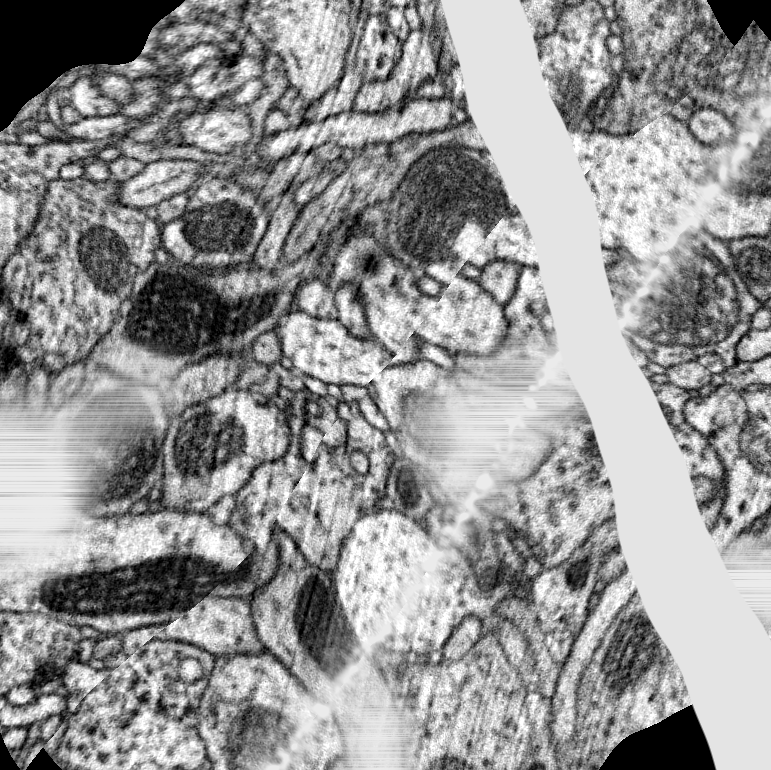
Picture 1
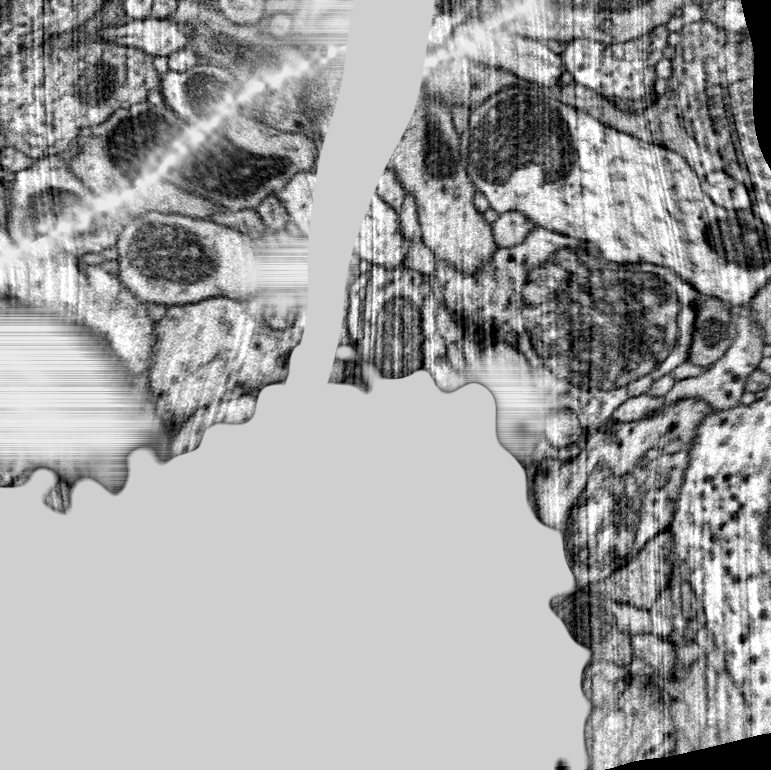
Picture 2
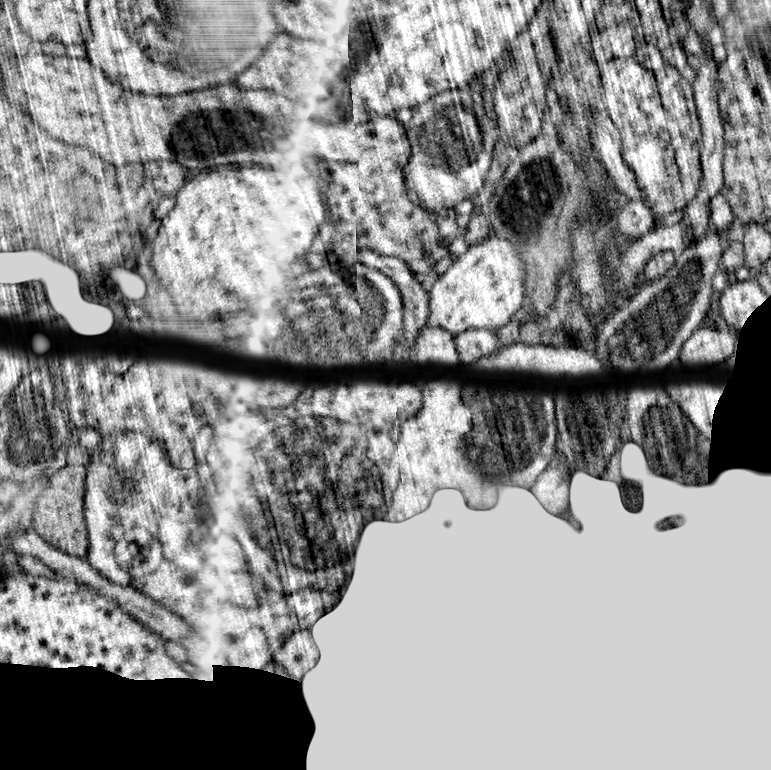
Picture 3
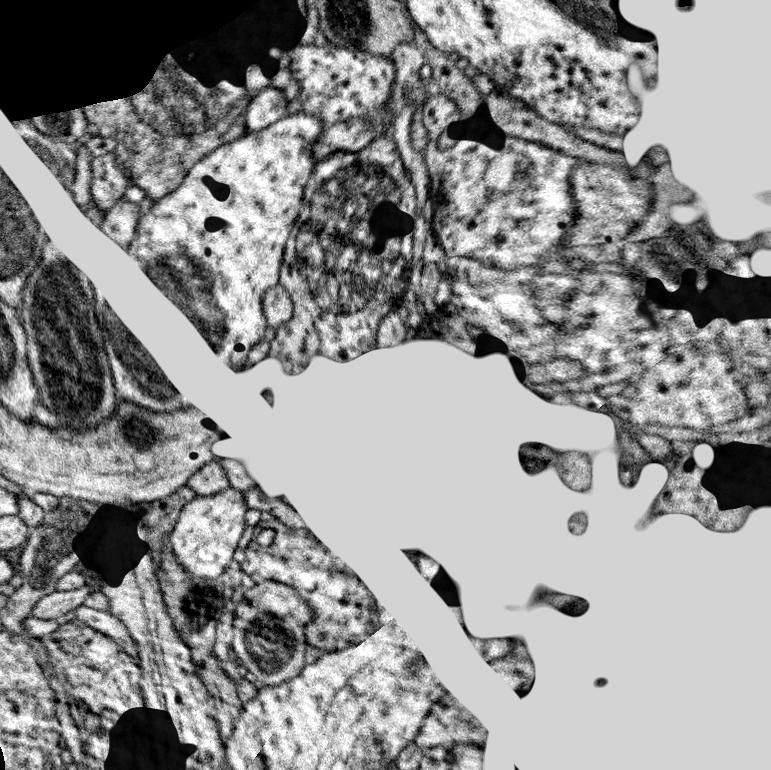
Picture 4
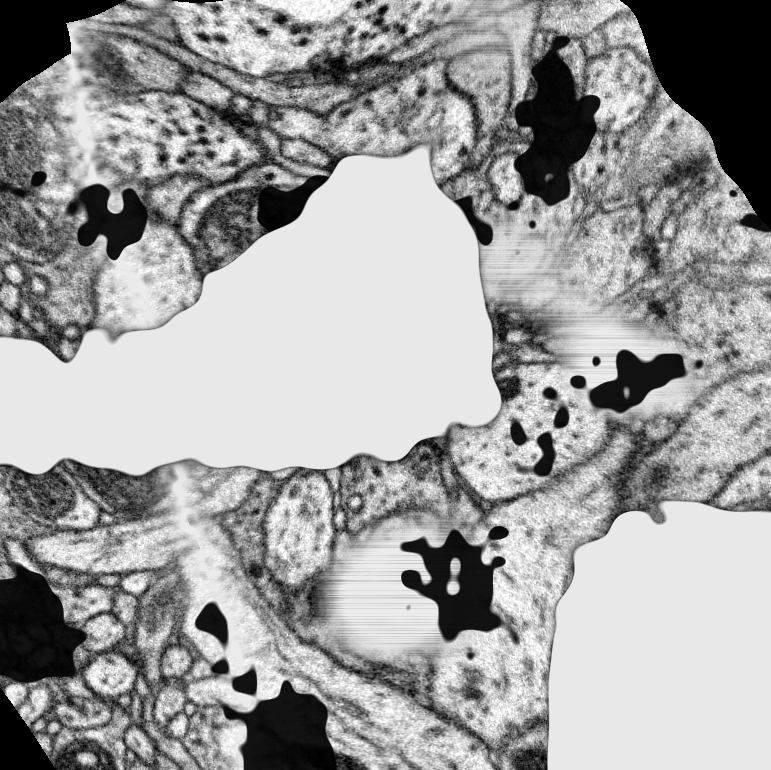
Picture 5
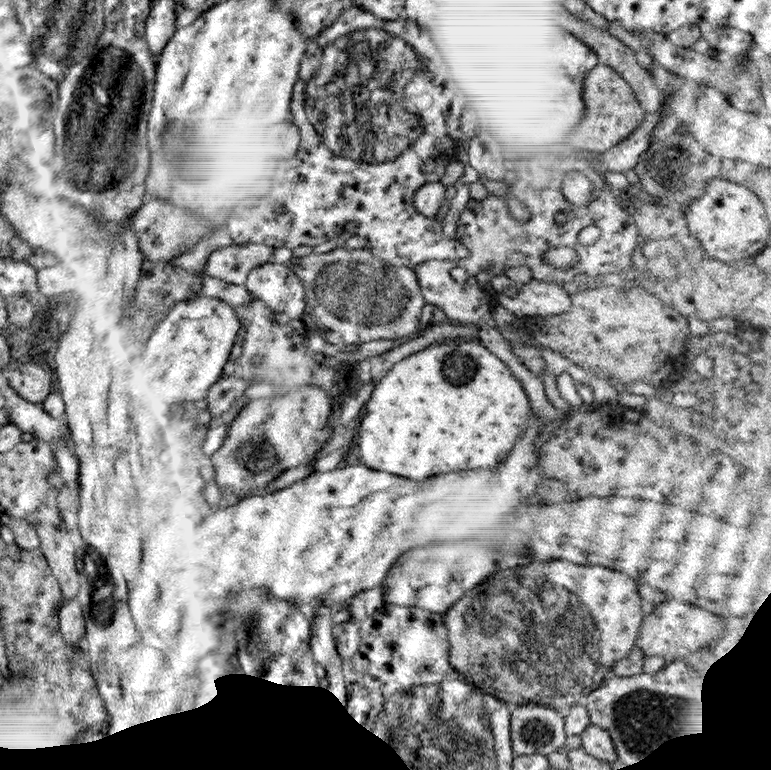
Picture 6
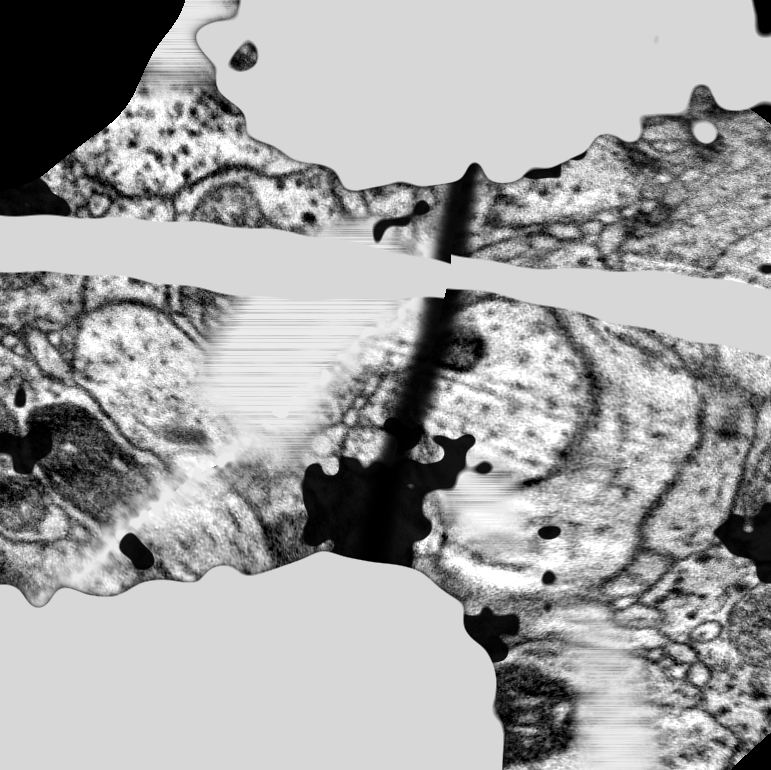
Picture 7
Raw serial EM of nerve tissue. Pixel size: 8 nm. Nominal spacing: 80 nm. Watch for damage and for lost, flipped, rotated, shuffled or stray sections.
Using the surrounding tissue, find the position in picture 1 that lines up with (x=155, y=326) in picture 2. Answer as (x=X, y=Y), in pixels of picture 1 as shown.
(x=236, y=517)

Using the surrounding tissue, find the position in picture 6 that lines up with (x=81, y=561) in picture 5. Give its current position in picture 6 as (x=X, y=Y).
(x=17, y=222)

